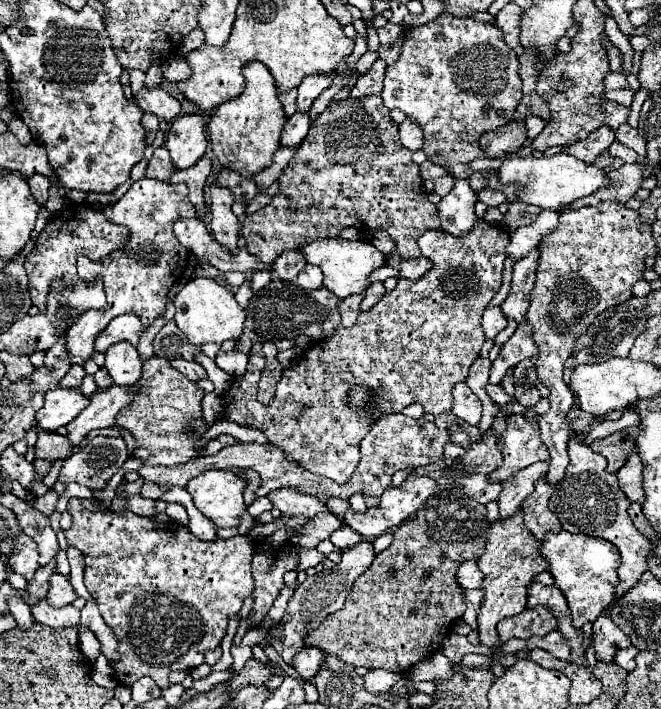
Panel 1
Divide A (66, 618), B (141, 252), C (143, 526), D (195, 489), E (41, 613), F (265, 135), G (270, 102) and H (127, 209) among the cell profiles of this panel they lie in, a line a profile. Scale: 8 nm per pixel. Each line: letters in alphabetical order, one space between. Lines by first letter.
A E
B H
C
D
F G

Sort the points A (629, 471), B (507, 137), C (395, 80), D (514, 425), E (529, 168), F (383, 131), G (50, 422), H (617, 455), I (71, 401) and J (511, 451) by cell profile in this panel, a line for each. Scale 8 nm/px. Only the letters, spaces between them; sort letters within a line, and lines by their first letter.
A
B
C
D J
E
F
G I
H

